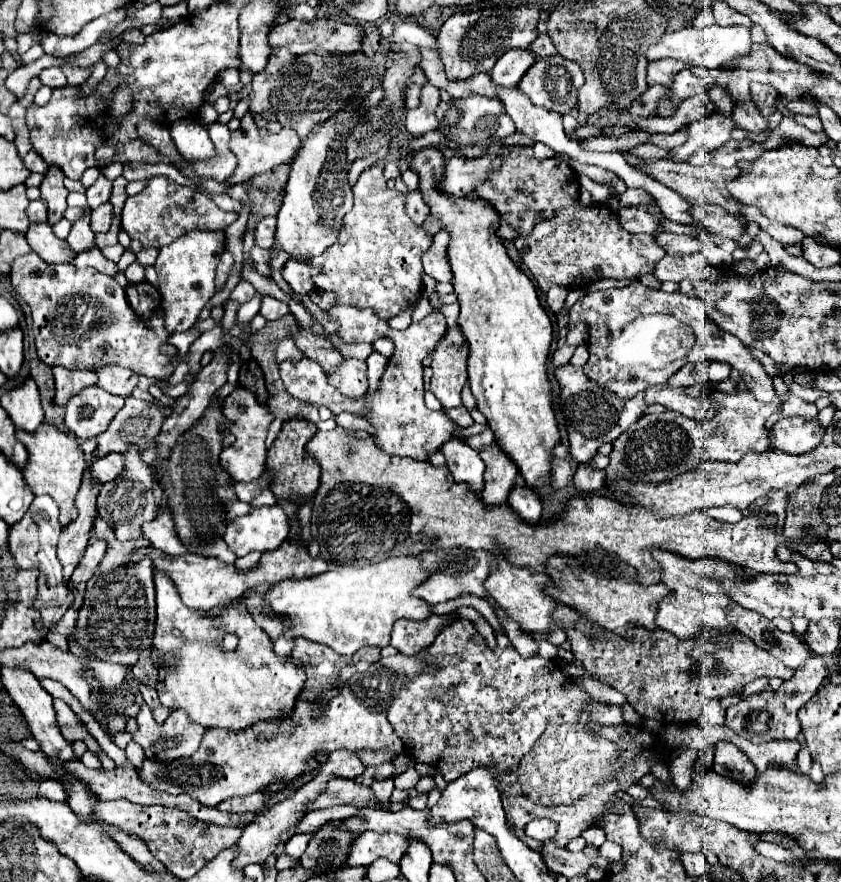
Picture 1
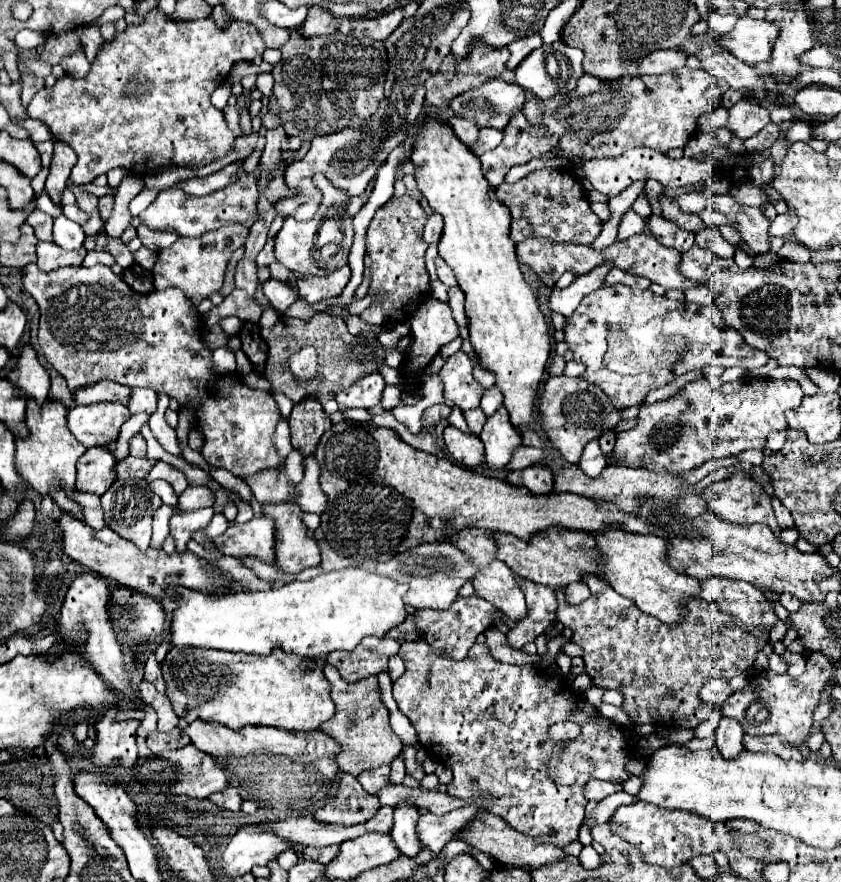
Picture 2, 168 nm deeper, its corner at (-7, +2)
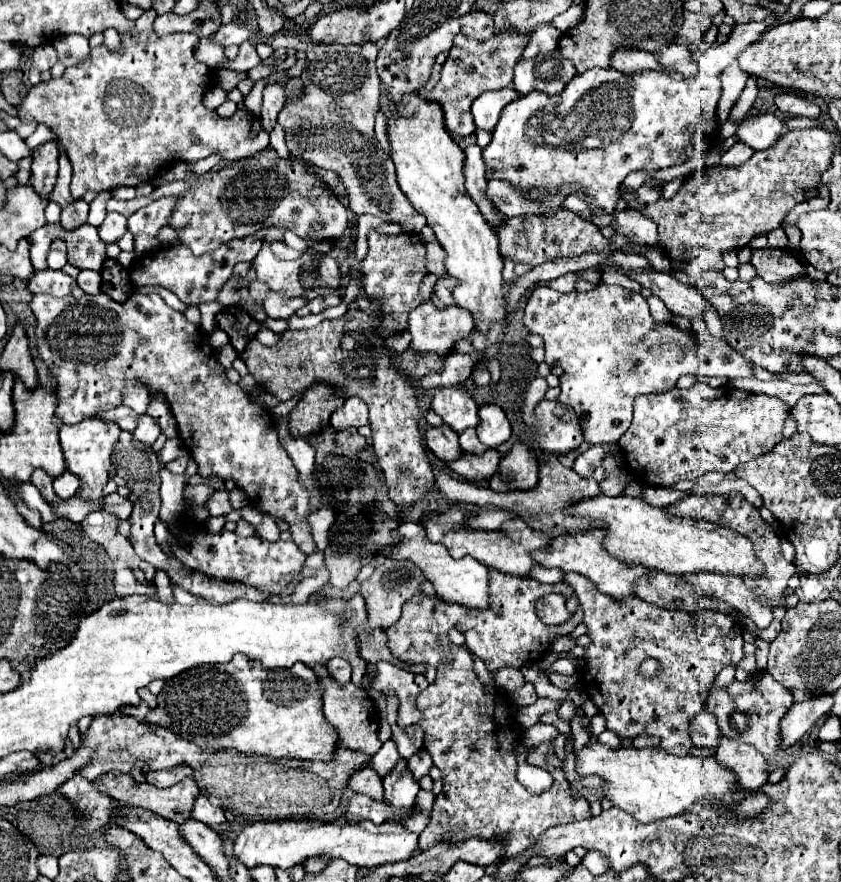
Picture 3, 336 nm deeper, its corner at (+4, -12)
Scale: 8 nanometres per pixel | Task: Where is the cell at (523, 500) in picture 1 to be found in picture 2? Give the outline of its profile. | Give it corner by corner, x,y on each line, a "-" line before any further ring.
532,465
532,469
520,469
520,471
508,471
508,483
516,487
528,487
530,493
542,495
550,493
554,485
552,469
546,465

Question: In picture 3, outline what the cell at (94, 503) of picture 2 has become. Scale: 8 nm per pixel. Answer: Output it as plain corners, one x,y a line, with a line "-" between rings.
33,471
31,475
31,483
39,489
39,493
49,501
49,503
55,503
57,495
53,491
53,479
49,479
49,475
45,475
45,471

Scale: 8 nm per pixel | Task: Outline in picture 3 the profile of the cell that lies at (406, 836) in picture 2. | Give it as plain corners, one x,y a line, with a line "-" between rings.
401,759
399,765
395,767
395,771
391,771
385,779
385,797
383,801
403,813
395,815
389,819
389,823
403,823
405,819
411,817
413,805
415,805
415,797
419,793
419,783
413,779
413,775
407,769
407,761

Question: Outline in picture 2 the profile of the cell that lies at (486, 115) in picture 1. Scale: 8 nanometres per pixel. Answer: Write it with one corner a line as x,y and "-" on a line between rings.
492,79
486,85
462,93
450,103
450,109
464,119
472,119
478,127
504,129
514,115
524,105
526,91
516,83
506,83
502,79

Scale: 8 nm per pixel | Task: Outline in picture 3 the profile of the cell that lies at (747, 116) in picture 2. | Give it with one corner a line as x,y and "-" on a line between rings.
759,113
759,115
745,117
741,125
737,127
735,135
739,137
739,141
749,145
751,149
761,151
771,147
777,141
777,137
781,137
783,131
785,131
785,125
777,115

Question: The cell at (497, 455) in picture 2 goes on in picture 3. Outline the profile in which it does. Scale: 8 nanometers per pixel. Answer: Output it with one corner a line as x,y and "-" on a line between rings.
483,405
479,407
479,427
477,435
481,443
485,443
489,449
499,447
511,437
511,425
499,405

